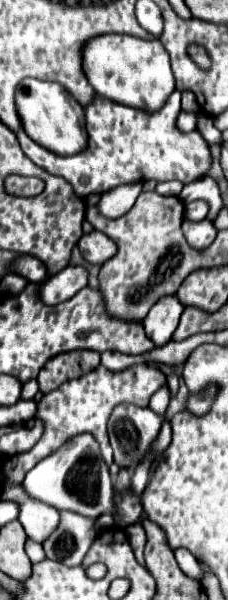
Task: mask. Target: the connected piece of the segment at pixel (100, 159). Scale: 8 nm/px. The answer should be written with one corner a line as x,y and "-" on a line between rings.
174,90
174,96
170,96
168,102
156,112
146,112
124,104
116,104
96,94
96,98
92,98
92,102
84,108
88,146
80,154
58,156
38,146
22,130
18,130
16,136
22,152
36,166
44,168
54,176
62,176
66,182
74,186
74,192
82,198
88,194
104,194
120,184
130,184
130,182
180,180
182,184
188,184
206,174
206,170
212,164
212,158
208,144
200,134
178,132
176,128
178,114
180,114
178,90

